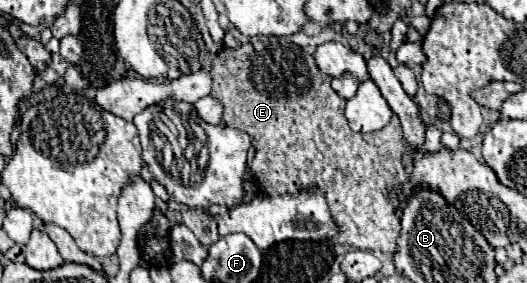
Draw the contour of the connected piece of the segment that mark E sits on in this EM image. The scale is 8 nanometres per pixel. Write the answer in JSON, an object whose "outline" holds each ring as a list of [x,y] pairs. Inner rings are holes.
{"outline":[[[278,38],[266,40],[264,44],[258,44],[258,48],[254,48],[250,42],[236,50],[222,48],[210,72],[214,78],[212,96],[224,104],[222,120],[226,126],[240,128],[252,136],[256,156],[250,168],[260,184],[260,190],[264,190],[268,196],[278,196],[316,184],[324,192],[332,218],[340,228],[340,234],[332,242],[348,244],[360,250],[380,250],[386,254],[394,254],[398,250],[396,240],[400,234],[400,218],[394,212],[396,194],[388,194],[388,190],[394,188],[394,184],[408,180],[408,174],[400,162],[406,146],[402,142],[402,128],[396,116],[392,116],[390,124],[380,132],[352,132],[344,118],[346,100],[332,90],[330,76],[320,72],[314,58],[300,46],[292,42],[280,42]]]}

